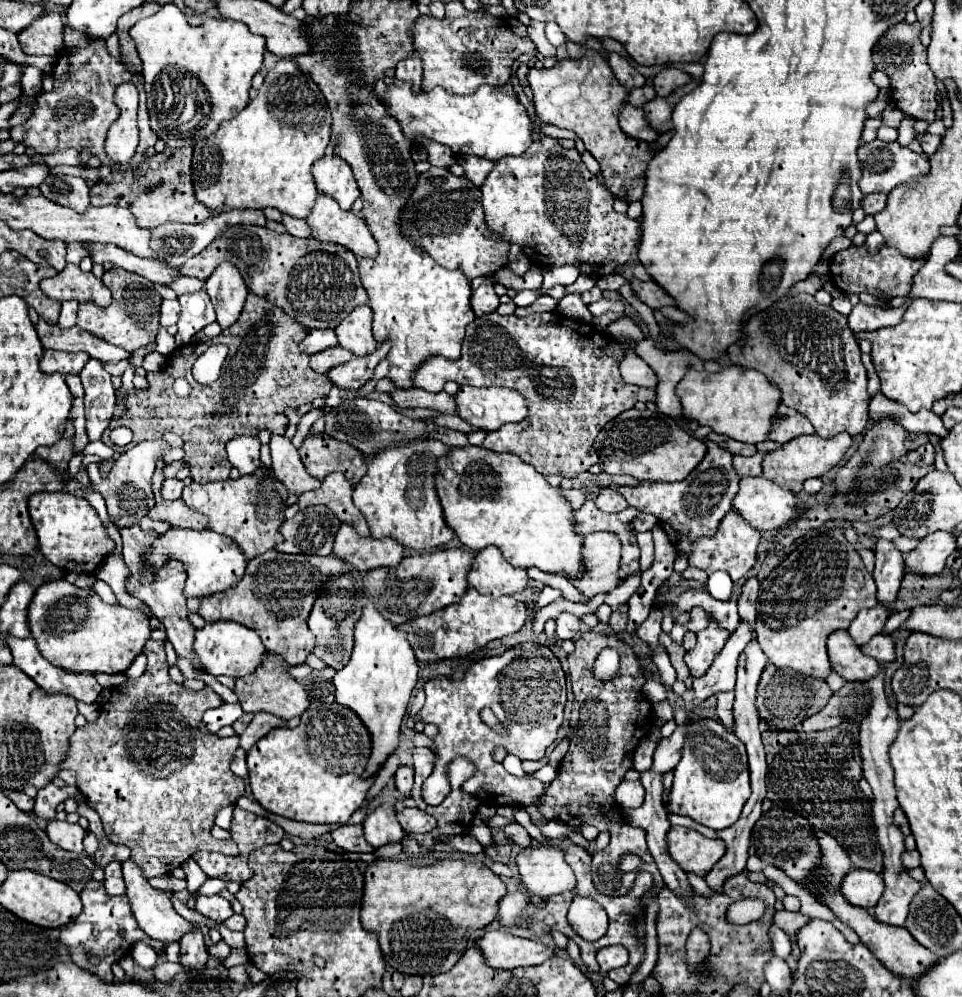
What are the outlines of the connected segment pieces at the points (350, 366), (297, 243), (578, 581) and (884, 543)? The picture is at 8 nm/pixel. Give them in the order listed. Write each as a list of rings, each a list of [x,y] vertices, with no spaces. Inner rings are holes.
[[[382,342],[370,356],[352,356],[346,364],[338,364],[328,372],[328,378],[342,390],[358,390],[372,378],[376,364],[388,354],[388,344]]]
[[[232,226],[216,236],[198,256],[186,260],[180,272],[206,280],[224,260],[240,268],[250,292],[272,300],[308,330],[336,328],[356,306],[368,304],[368,294],[358,276],[358,260],[340,244],[278,234],[266,226]]]
[[[594,532],[584,538],[584,564],[586,574],[570,578],[570,582],[588,598],[610,592],[620,584],[618,570],[622,560],[622,542],[616,532]]]
[[[878,538],[876,542],[876,568],[874,568],[874,580],[878,586],[878,600],[886,606],[892,606],[896,600],[900,580],[904,576],[904,556],[890,540]]]

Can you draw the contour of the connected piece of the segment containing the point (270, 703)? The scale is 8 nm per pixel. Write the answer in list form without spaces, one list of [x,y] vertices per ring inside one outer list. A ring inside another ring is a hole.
[[[268,652],[264,662],[256,668],[256,672],[252,676],[238,678],[234,692],[238,694],[240,706],[244,708],[244,712],[268,712],[268,714],[282,716],[288,720],[294,716],[300,716],[308,708],[310,698],[308,698],[304,684],[290,678],[288,670],[290,670],[290,666],[286,666],[278,654]],[[288,710],[290,710],[290,714],[288,714]]]

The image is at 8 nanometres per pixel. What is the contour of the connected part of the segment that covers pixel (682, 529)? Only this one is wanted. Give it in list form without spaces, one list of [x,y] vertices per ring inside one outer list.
[[[702,438],[708,446],[704,460],[686,476],[682,482],[676,484],[662,484],[662,482],[640,482],[636,488],[622,486],[622,496],[628,500],[630,506],[638,508],[640,512],[650,512],[658,518],[660,526],[676,546],[680,554],[690,554],[690,542],[698,536],[712,536],[720,520],[732,508],[734,494],[738,492],[740,476],[734,472],[732,454],[724,448],[718,448],[708,438]]]

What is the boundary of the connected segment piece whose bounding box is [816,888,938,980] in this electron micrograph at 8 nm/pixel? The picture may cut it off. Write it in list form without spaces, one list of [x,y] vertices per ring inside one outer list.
[[[830,888],[828,892],[818,892],[818,894],[816,894],[816,900],[818,900],[820,904],[828,906],[838,920],[842,920],[846,926],[850,926],[850,928],[860,936],[860,942],[862,942],[892,974],[896,974],[896,976],[906,976],[906,978],[914,980],[918,974],[922,974],[926,968],[930,968],[930,966],[938,960],[928,948],[924,948],[922,944],[918,944],[906,928],[880,924],[874,916],[868,914],[868,910],[850,904],[850,902],[842,896],[840,888]]]

